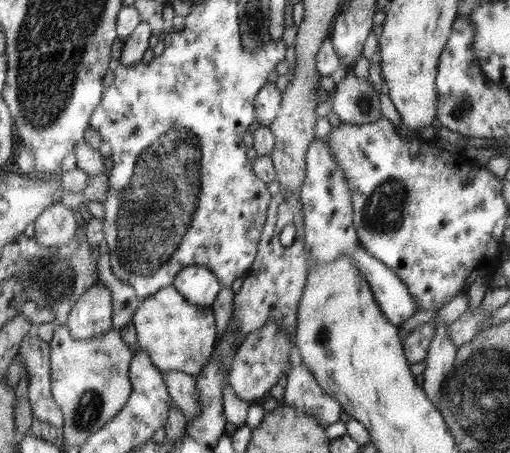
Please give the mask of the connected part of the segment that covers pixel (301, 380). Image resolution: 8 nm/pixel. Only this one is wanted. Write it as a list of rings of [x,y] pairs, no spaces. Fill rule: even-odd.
[[[303,362],[290,367],[283,381],[284,394],[280,401],[304,414],[313,415],[322,426],[329,428],[340,421],[343,410],[340,403],[326,394],[313,378]]]

